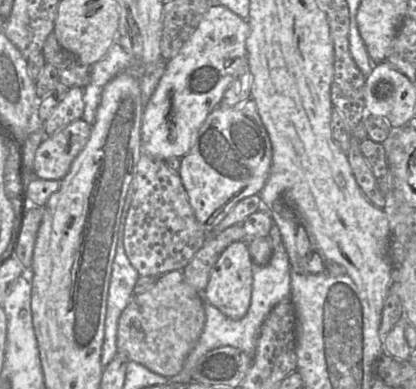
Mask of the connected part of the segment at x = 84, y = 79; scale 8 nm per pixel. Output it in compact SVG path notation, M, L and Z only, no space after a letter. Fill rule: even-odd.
M54 32L46 38L42 54L45 62L56 68L60 83L66 87L85 88L90 83L92 66L81 64L74 55L63 49Z

